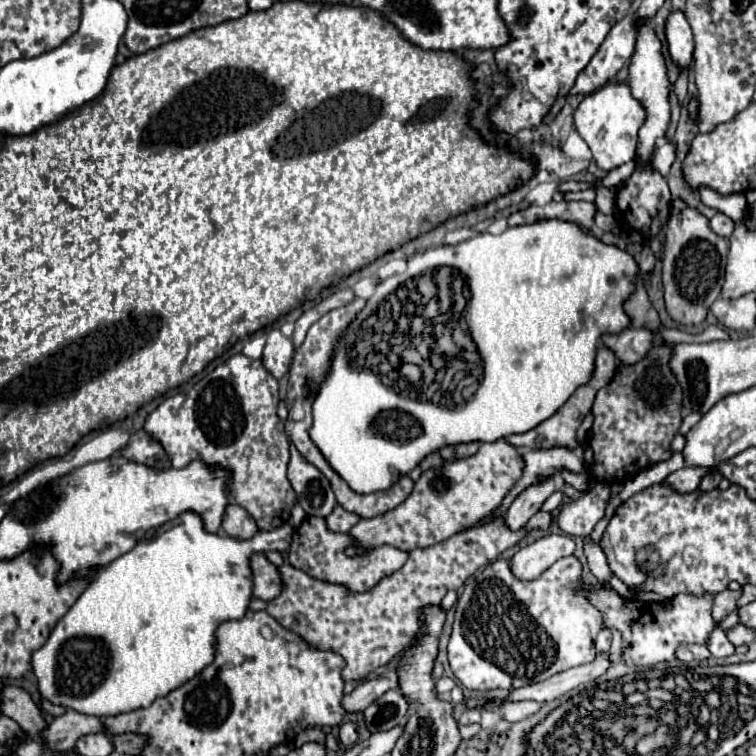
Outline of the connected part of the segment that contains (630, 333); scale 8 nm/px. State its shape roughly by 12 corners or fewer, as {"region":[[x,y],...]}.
{"region":[[646,327],[604,333],[620,363],[636,363],[656,343]]}

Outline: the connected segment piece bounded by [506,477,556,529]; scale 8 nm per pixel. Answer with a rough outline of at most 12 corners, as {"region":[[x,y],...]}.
{"region":[[554,477],[530,485],[506,511],[506,525],[520,529],[556,491]]}

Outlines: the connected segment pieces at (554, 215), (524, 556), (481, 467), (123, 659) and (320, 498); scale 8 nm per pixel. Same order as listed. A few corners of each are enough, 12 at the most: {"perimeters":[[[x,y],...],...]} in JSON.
{"perimeters":[[[550,201],[520,211],[524,223],[562,219],[592,233],[594,203]],[[546,535],[510,559],[514,577],[532,581],[574,553],[570,535]],[[506,439],[422,471],[402,505],[360,519],[360,549],[436,545],[522,477]],[[184,511],[102,567],[32,655],[40,695],[150,707],[244,617],[252,539]],[[290,445],[288,479],[306,515],[328,517],[330,481]]]}

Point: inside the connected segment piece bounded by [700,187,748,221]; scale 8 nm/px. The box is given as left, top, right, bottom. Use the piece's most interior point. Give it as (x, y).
(734, 205)

